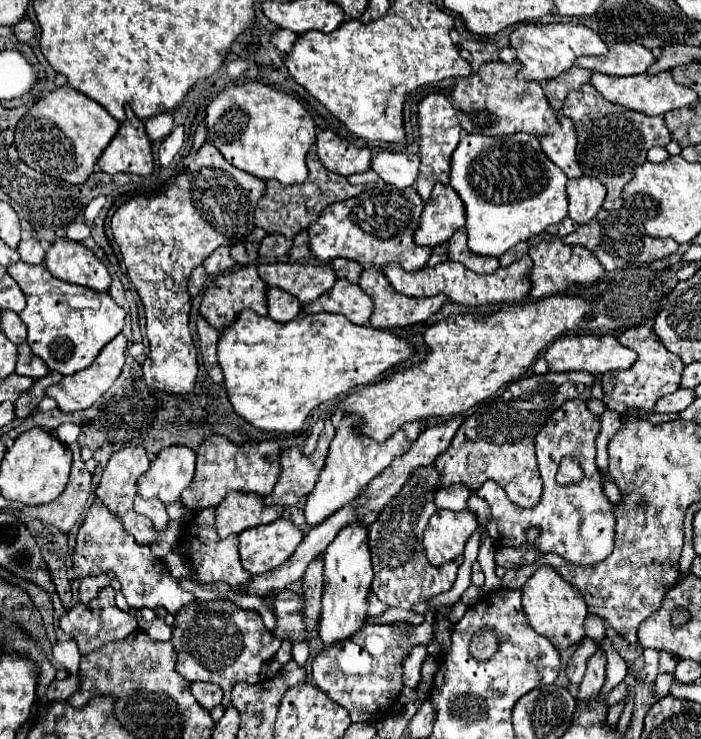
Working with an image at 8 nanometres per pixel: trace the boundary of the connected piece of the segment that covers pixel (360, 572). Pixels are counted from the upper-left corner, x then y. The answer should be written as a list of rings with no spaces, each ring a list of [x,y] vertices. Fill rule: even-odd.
[[[351,524],[347,530],[341,530],[331,546],[325,550],[325,584],[321,598],[321,618],[319,618],[319,638],[323,646],[333,646],[335,642],[343,642],[351,638],[355,632],[367,624],[367,608],[371,594],[371,556],[367,546],[367,528],[361,524]]]

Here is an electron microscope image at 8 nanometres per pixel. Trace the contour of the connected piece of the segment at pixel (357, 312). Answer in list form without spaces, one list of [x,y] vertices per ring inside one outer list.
[[[337,280],[331,290],[321,294],[303,312],[307,314],[333,312],[347,316],[355,324],[367,324],[373,312],[373,302],[357,284],[351,284],[347,280]]]

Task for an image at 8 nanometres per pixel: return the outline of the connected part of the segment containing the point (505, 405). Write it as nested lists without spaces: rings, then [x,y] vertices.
[[[547,372],[515,380],[497,396],[483,402],[475,414],[467,416],[447,452],[437,456],[435,466],[441,472],[441,486],[465,484],[477,490],[485,480],[495,480],[519,508],[537,506],[543,496],[543,484],[535,458],[535,434],[539,434],[543,422],[563,402],[589,400],[591,386],[593,376],[589,372]]]

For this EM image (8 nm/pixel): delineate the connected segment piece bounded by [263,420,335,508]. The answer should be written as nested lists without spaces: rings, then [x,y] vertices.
[[[331,420],[325,422],[325,430],[321,432],[317,440],[317,448],[313,454],[303,456],[301,448],[289,448],[281,454],[281,474],[279,480],[269,496],[265,496],[267,506],[295,506],[301,498],[305,498],[317,484],[319,474],[327,460],[327,450],[331,444],[331,438],[335,436],[335,430],[331,426]]]

